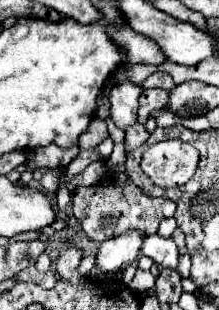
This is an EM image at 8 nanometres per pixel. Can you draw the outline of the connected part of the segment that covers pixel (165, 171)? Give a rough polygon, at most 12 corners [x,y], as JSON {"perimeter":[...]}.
{"perimeter":[[165,140],[143,154],[143,172],[161,188],[197,170],[191,144]]}

